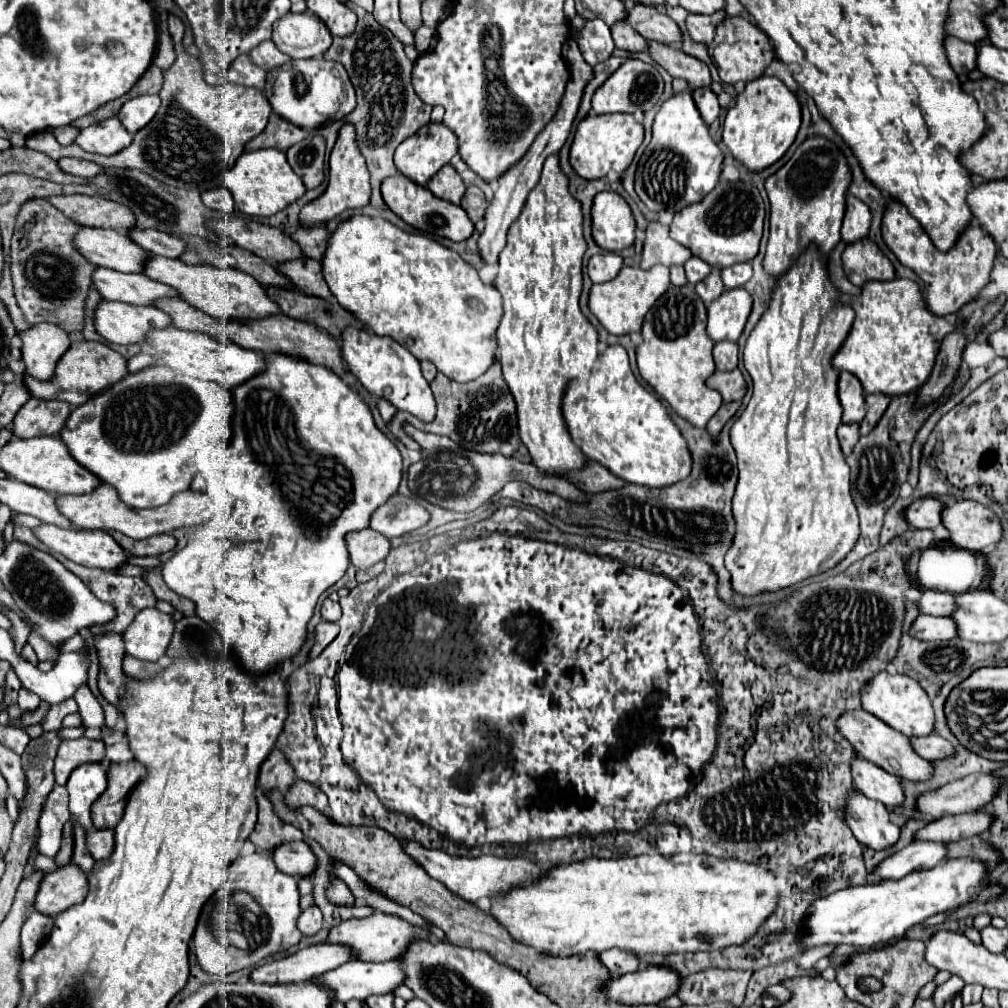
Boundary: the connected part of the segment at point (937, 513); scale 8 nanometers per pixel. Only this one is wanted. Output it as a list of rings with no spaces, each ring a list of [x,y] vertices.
[[[919,498],[901,512],[901,518],[913,528],[935,528],[941,524],[941,508],[935,498]]]

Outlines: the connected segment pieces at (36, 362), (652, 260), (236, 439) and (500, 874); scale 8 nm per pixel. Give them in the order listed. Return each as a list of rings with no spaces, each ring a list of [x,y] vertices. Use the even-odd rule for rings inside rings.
[[[39,322],[19,334],[23,340],[23,362],[27,372],[37,380],[49,380],[53,376],[57,360],[71,346],[69,334],[57,324]]]
[[[649,222],[645,234],[647,238],[643,246],[641,268],[647,270],[655,264],[683,266],[691,258],[691,252],[685,246],[669,238],[669,226],[663,226],[661,222]]]
[[[263,354],[263,360],[265,360],[265,370],[263,370],[263,372],[259,372],[257,376],[253,376],[253,378],[249,378],[247,382],[239,384],[237,388],[233,388],[233,402],[235,402],[233,438],[231,429],[231,438],[229,438],[227,442],[219,442],[219,444],[215,444],[215,446],[209,446],[207,450],[203,450],[203,452],[197,456],[197,474],[193,476],[193,480],[195,480],[197,476],[203,476],[203,478],[205,478],[205,482],[207,482],[207,486],[209,486],[209,494],[205,494],[205,496],[207,496],[207,506],[211,506],[211,514],[213,514],[213,516],[209,518],[209,522],[205,522],[205,524],[201,524],[201,526],[195,528],[195,532],[191,534],[191,538],[189,538],[189,542],[187,542],[187,546],[185,546],[183,550],[179,550],[171,560],[163,562],[163,580],[165,580],[165,584],[167,584],[171,590],[175,590],[179,596],[185,596],[185,598],[189,598],[189,600],[195,602],[195,606],[197,606],[197,616],[199,616],[201,620],[205,620],[207,624],[211,624],[213,628],[219,630],[222,642],[225,642],[225,646],[229,646],[226,651],[229,652],[229,650],[231,650],[231,652],[239,658],[239,664],[241,664],[245,670],[251,670],[253,674],[265,674],[267,670],[271,670],[271,668],[275,668],[277,664],[281,664],[285,658],[291,658],[293,654],[297,654],[297,650],[301,648],[301,644],[303,644],[303,640],[305,640],[307,622],[309,622],[311,616],[313,616],[313,608],[315,608],[315,604],[317,604],[317,598],[319,598],[331,584],[335,584],[335,582],[345,574],[345,570],[347,570],[347,566],[349,566],[349,554],[347,554],[345,540],[343,540],[345,534],[351,532],[351,530],[363,530],[363,528],[369,526],[369,516],[371,516],[371,512],[375,512],[383,502],[387,502],[387,500],[397,492],[397,486],[399,486],[401,474],[403,474],[403,464],[401,464],[401,452],[399,452],[399,448],[375,426],[375,420],[373,420],[373,414],[371,414],[369,406],[363,402],[363,398],[361,398],[355,390],[351,390],[351,388],[343,382],[343,378],[339,378],[337,374],[333,374],[327,366],[315,366],[313,362],[305,362],[305,360],[301,360],[301,358],[289,358],[287,354]],[[221,444],[229,444],[229,450],[216,450],[216,446]]]
[[[401,842],[401,846],[405,854],[409,854],[417,864],[421,864],[431,878],[443,882],[449,890],[453,890],[457,896],[461,896],[467,902],[479,902],[481,898],[491,898],[497,892],[511,890],[513,886],[529,882],[545,872],[543,868],[531,864],[525,858],[497,858],[497,856],[461,858],[461,856],[449,856],[443,850],[423,848],[419,842]]]

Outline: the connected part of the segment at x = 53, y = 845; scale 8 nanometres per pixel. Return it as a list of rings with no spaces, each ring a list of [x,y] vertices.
[[[55,786],[41,810],[39,818],[39,836],[37,850],[49,858],[53,858],[59,850],[61,828],[69,820],[69,796],[65,786]]]

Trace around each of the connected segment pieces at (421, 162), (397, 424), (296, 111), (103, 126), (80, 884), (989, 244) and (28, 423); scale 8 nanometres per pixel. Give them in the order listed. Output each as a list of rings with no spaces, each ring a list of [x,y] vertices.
[[[427,124],[405,138],[395,150],[395,166],[413,182],[425,186],[429,178],[457,154],[457,136],[443,124]]]
[[[495,360],[493,368],[489,368],[481,378],[467,382],[467,384],[457,384],[451,382],[451,378],[445,378],[445,374],[437,374],[435,380],[431,382],[431,390],[437,402],[437,414],[433,418],[433,422],[425,424],[419,422],[419,418],[413,418],[413,414],[405,414],[401,410],[395,412],[395,416],[391,418],[391,422],[387,424],[389,432],[401,440],[407,448],[417,448],[419,444],[409,438],[401,424],[403,420],[413,422],[415,428],[419,430],[427,430],[433,434],[445,434],[449,436],[453,442],[457,442],[461,448],[467,450],[477,450],[477,452],[497,452],[503,456],[513,456],[517,452],[517,448],[521,446],[521,438],[517,436],[517,404],[513,402],[513,394],[509,392],[505,380],[501,378],[501,362]]]
[[[321,56],[289,60],[285,66],[271,70],[265,82],[265,96],[275,114],[309,130],[323,126],[327,120],[339,120],[355,108],[355,90],[349,82],[347,70],[341,62],[329,62]]]
[[[113,116],[99,124],[83,128],[75,142],[91,154],[111,156],[111,154],[117,154],[123,148],[127,148],[131,144],[131,138],[133,136],[123,128],[121,120],[117,116]]]
[[[65,864],[49,874],[45,874],[35,898],[35,910],[57,916],[59,912],[81,904],[87,894],[87,874],[77,870],[77,866]]]
[[[889,198],[883,224],[881,224],[883,240],[889,246],[889,250],[897,256],[897,260],[911,268],[923,282],[925,282],[925,302],[927,308],[937,316],[947,316],[957,312],[963,304],[973,300],[981,286],[989,282],[993,260],[997,254],[997,246],[993,238],[989,238],[979,224],[969,224],[957,238],[955,246],[947,250],[945,254],[939,252],[931,240],[927,240],[925,230],[921,224],[905,210],[905,206],[893,198]]]
[[[31,398],[17,412],[13,420],[13,434],[17,438],[33,436],[57,436],[71,412],[71,406],[59,400]]]

